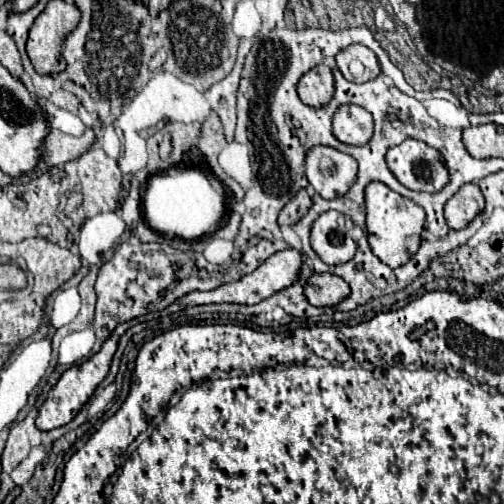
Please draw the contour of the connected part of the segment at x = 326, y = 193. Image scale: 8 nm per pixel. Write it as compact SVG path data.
M317 145L305 155L305 177L321 197L335 199L345 195L353 185L357 161L343 151Z

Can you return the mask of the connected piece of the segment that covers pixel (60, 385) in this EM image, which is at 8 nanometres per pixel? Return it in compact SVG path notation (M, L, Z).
M111 333L109 339L107 339L107 341L103 343L103 347L99 349L99 353L95 353L91 359L83 361L83 363L77 367L79 373L71 373L71 369L67 369L67 371L61 375L61 379L57 381L57 385L51 387L51 391L49 391L49 395L47 395L47 399L45 399L45 403L43 403L41 409L39 409L39 415L37 415L37 419L35 419L37 429L49 431L49 429L67 425L67 423L79 413L79 409L89 401L89 397L93 395L93 391L97 389L97 385L105 379L115 349L117 349L117 345L113 345L113 333Z

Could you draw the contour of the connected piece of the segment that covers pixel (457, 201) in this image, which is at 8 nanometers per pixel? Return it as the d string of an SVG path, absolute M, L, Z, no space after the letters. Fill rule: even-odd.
M467 183L445 203L445 219L451 229L463 229L477 213L483 211L483 193L477 185Z

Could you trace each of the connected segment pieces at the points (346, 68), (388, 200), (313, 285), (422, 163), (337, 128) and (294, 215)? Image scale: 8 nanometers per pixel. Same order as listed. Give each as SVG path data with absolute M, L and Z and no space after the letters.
M359 43L341 49L335 55L335 61L337 61L337 67L343 73L343 77L353 83L363 83L363 81L375 79L381 73L377 55L369 47L359 45Z
M371 181L365 187L365 229L371 251L389 267L399 267L409 261L413 253L417 253L421 245L421 231L425 229L425 211L413 203L411 199L391 191L381 181Z
M331 273L311 275L303 287L305 299L315 307L333 307L349 295L349 285Z
M411 137L397 147L389 147L385 161L397 181L413 191L435 193L449 181L441 153Z
M341 105L333 115L333 135L347 145L365 145L373 135L373 117L359 105Z
M301 189L283 209L281 209L281 213L279 213L279 225L295 225L305 213L307 213L307 209L311 207L311 197L309 197L309 193L305 191L305 189Z

